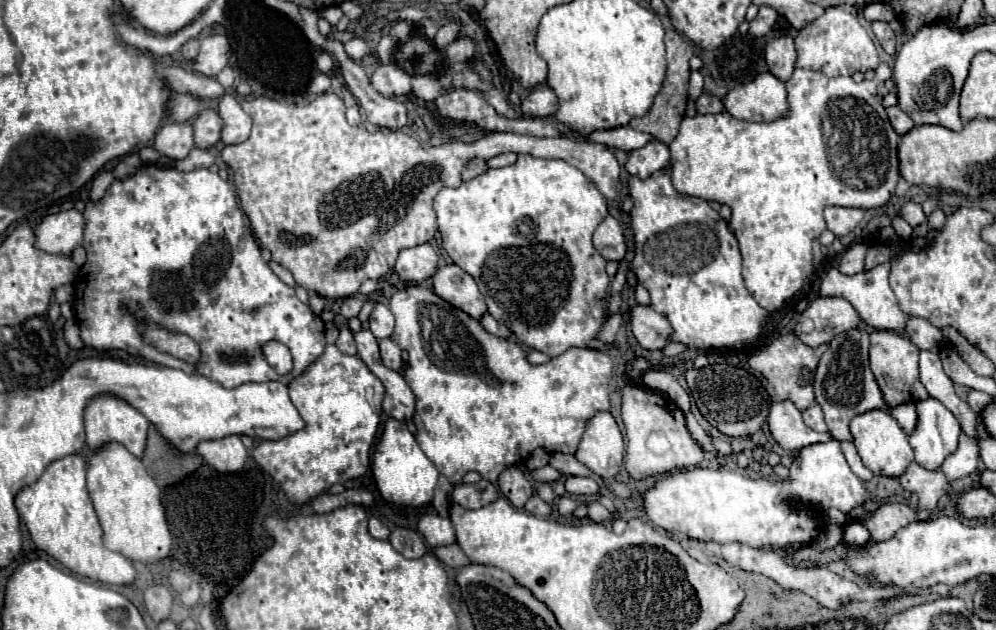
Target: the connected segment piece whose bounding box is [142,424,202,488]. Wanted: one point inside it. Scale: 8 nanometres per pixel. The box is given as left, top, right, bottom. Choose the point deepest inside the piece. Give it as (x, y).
(164, 463)

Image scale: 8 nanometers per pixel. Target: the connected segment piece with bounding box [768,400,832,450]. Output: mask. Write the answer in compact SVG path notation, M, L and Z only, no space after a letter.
M774 402L770 406L768 426L774 440L786 450L800 450L810 444L828 442L832 436L828 432L814 432L802 422L800 410L790 402Z

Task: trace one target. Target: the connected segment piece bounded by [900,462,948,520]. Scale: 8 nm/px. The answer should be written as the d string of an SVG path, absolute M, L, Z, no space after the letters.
M916 462L908 466L908 470L900 476L904 490L908 492L918 492L918 508L916 516L920 520L928 520L936 508L938 498L948 490L948 480L946 476L938 472L930 472Z

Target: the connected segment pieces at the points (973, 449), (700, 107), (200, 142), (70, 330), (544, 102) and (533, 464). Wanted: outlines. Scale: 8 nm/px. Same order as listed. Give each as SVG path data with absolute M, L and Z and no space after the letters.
M962 434L958 450L944 460L942 470L954 470L954 480L960 480L960 478L964 478L964 476L968 476L968 474L972 474L976 470L978 458L980 456L978 456L976 440Z
M702 94L696 100L696 112L698 114L716 114L716 112L722 112L722 110L724 110L722 100L712 96L712 94Z
M204 110L194 120L194 142L198 148L212 148L220 142L222 118L216 110Z
M68 320L64 326L64 338L72 348L82 348L82 340L78 336L78 324L74 320Z
M548 84L532 88L532 92L522 100L522 114L534 118L554 118L558 110L558 96Z
M538 448L538 450L534 450L532 452L532 456L526 460L526 468L528 470L538 470L538 468L544 468L546 464L548 464L548 454L542 450L542 448Z

